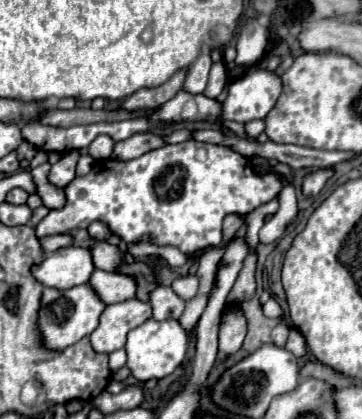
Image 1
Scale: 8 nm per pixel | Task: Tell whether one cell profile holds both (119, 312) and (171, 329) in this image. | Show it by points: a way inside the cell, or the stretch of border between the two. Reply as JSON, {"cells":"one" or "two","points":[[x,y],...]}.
{"cells":"two","points":[[125,348],[128,333],[132,329],[135,329],[136,327],[142,325],[142,323],[145,323],[148,319],[152,318]]}

